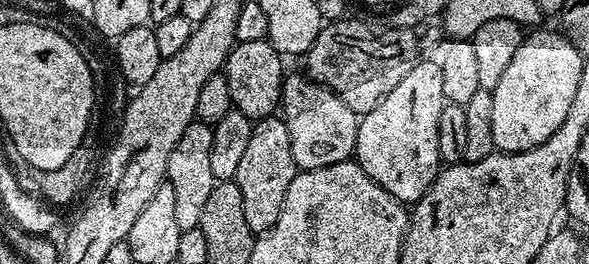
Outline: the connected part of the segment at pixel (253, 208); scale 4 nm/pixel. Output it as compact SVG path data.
M277 115L260 118L253 126L235 178L239 191L243 191L243 215L254 235L275 227L279 211L283 211L283 199L287 199L287 187L291 187L297 172L295 155L291 155L291 135L287 135L284 120Z

